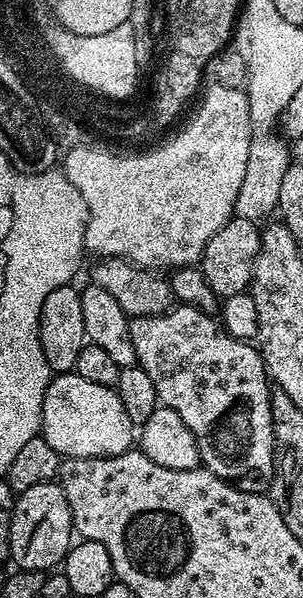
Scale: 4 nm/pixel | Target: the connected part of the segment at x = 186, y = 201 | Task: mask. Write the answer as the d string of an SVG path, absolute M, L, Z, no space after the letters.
M209 85L207 89L199 95L200 107L193 112L192 119L157 150L148 150L145 154L115 154L98 144L91 144L74 147L63 155L62 173L74 188L78 188L82 200L86 200L88 219L84 249L89 255L100 254L96 256L101 259L123 258L133 266L153 272L196 266L210 236L234 216L238 188L242 188L246 156L250 156L252 143L250 104L241 88Z

